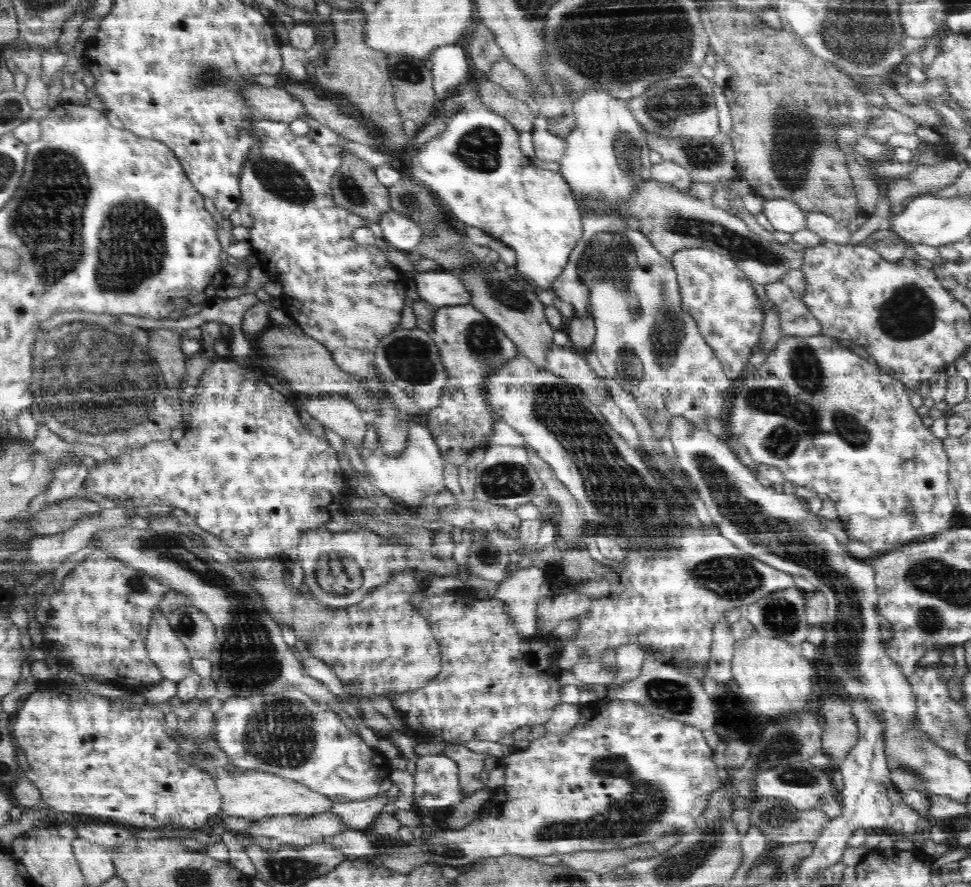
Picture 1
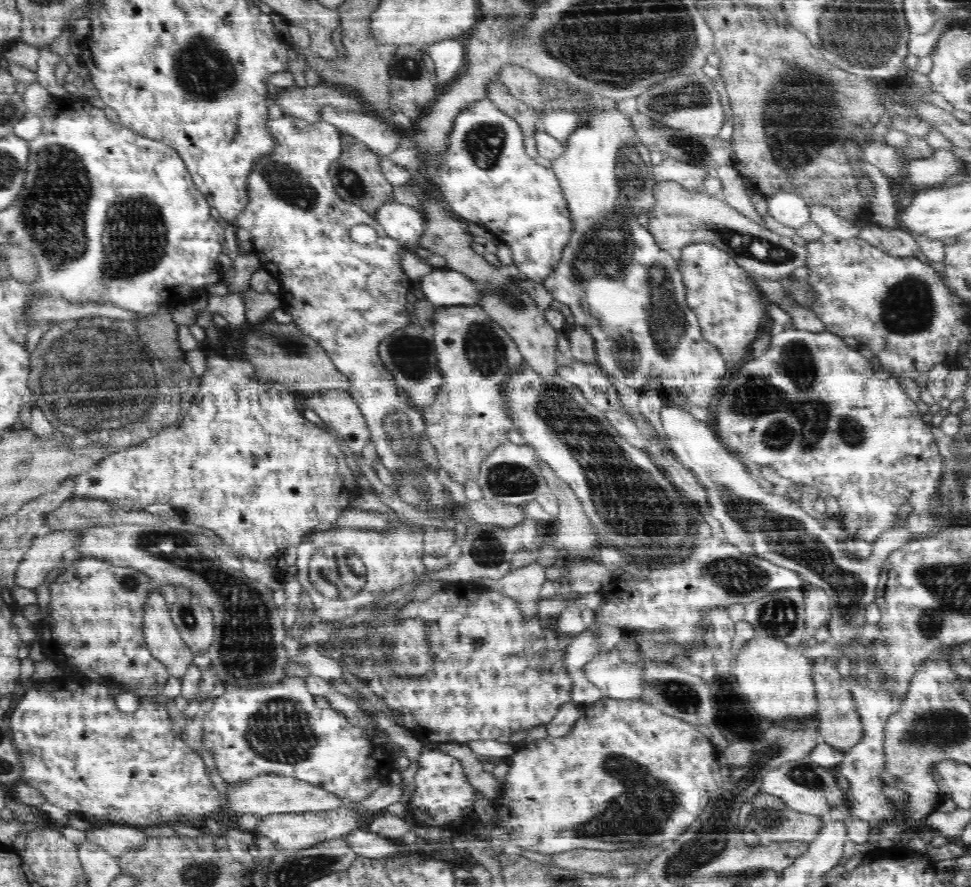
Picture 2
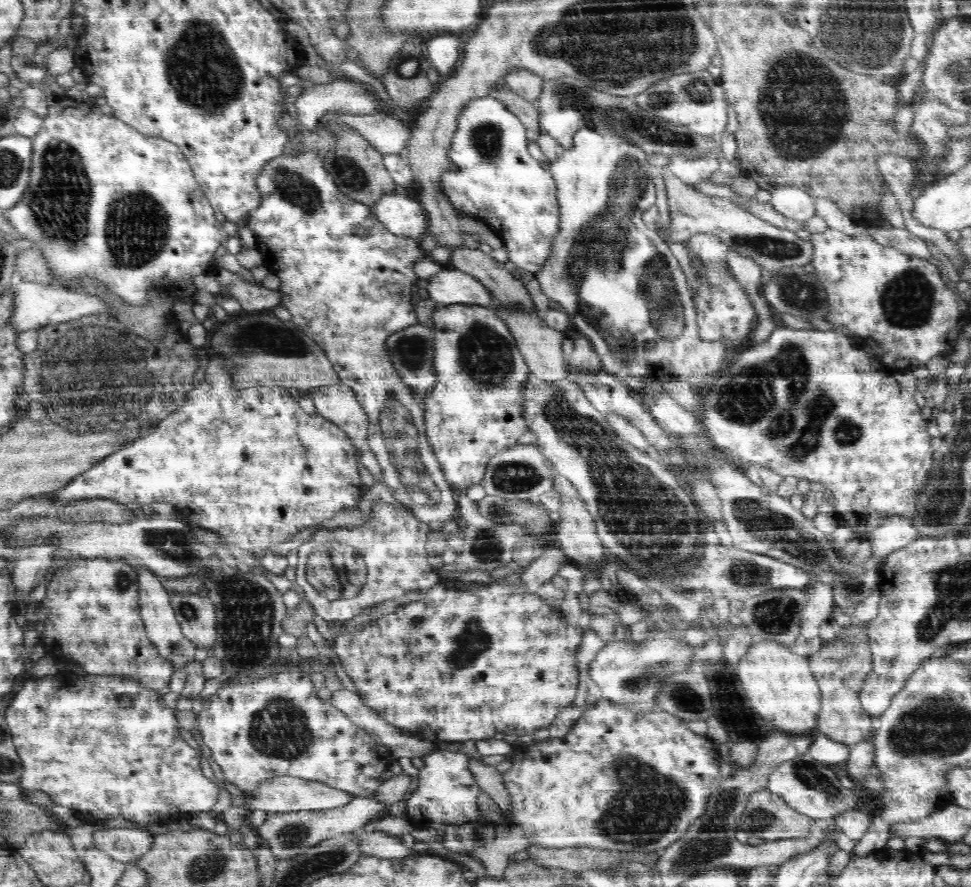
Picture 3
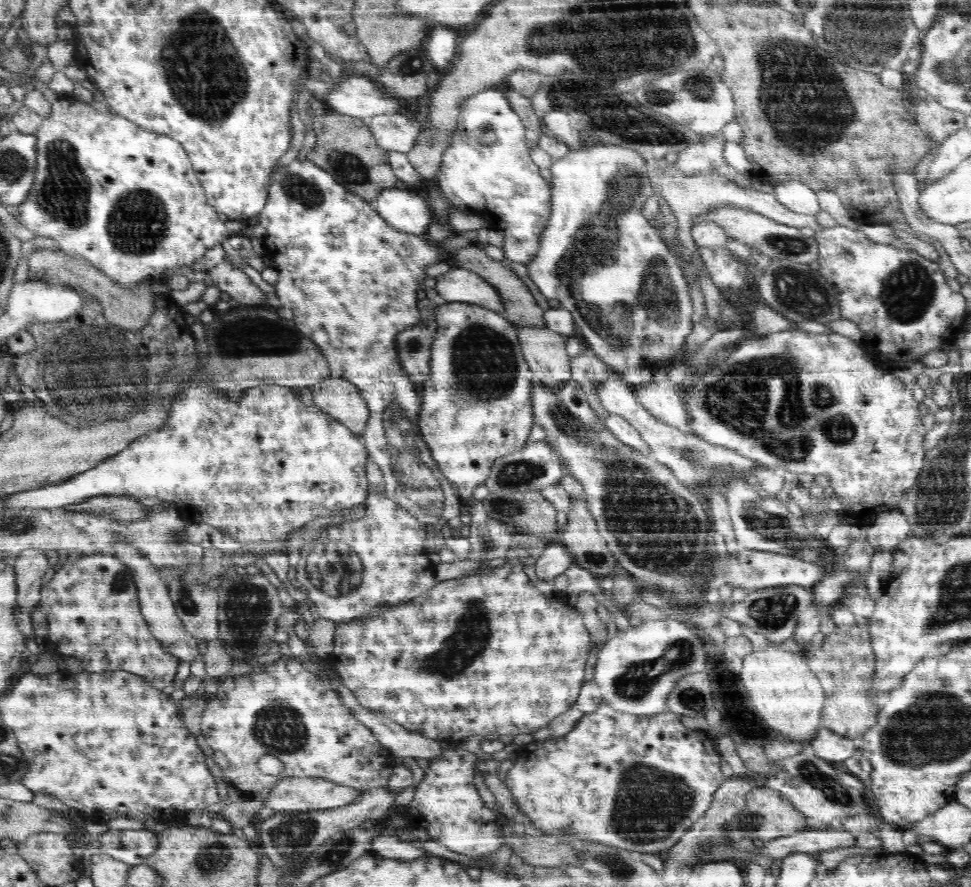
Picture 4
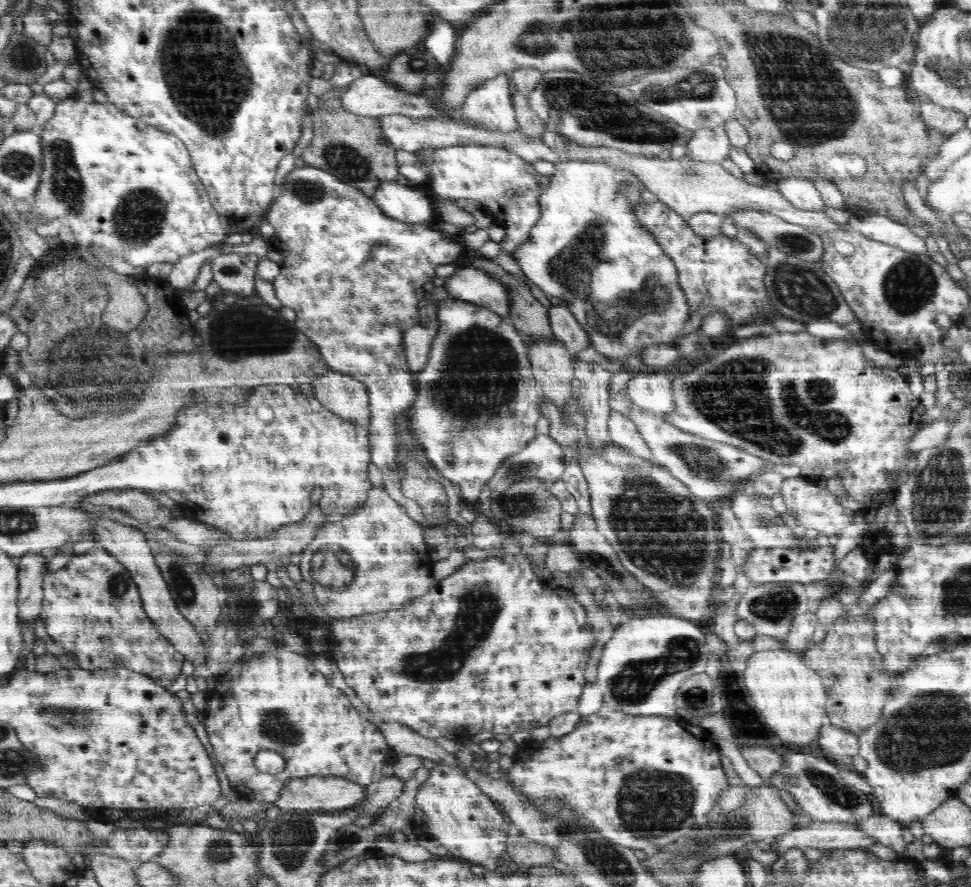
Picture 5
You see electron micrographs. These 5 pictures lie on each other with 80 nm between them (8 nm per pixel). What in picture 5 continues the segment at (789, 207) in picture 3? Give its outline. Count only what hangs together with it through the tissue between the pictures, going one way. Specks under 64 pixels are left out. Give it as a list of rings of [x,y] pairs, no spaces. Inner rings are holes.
[[[782,178],[774,188],[792,206],[800,210],[823,210],[825,207],[815,184],[807,178]]]

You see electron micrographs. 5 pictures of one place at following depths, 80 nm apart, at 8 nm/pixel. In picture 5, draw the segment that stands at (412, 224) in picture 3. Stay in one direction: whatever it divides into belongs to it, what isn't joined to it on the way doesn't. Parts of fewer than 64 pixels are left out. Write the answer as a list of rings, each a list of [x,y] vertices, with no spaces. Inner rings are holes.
[[[383,182],[376,190],[373,200],[388,217],[408,224],[424,224],[435,218],[433,199],[430,199],[415,185],[400,186],[398,182]]]

